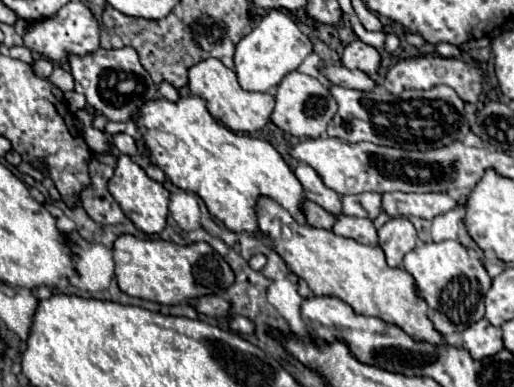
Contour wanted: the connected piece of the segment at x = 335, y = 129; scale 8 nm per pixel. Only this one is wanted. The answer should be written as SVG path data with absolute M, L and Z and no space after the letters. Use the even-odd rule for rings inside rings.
M326 83L332 97L338 103L338 117L328 125L328 135L346 139L350 143L370 141L376 145L398 147L398 149L438 149L442 145L450 145L450 141L464 141L470 125L466 127L464 119L464 101L454 93L454 89L440 85L428 91L404 91L398 97L386 91L370 91L360 93L354 89L346 89L340 85Z

